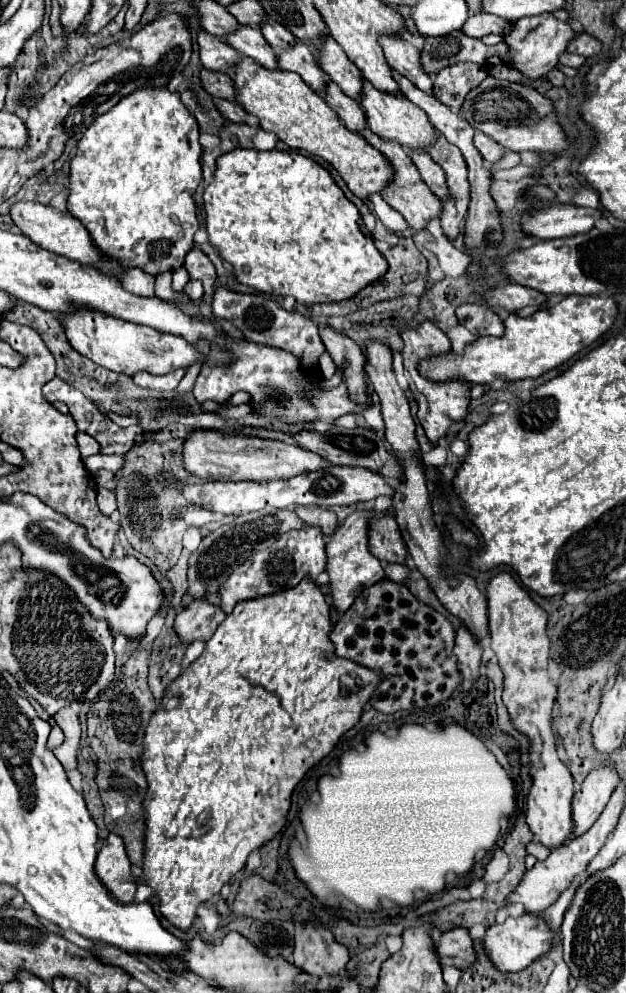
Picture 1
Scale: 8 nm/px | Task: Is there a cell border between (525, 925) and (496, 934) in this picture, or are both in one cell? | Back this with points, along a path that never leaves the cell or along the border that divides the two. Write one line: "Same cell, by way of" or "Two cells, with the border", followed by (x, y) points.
Same cell, by way of (509, 930)

